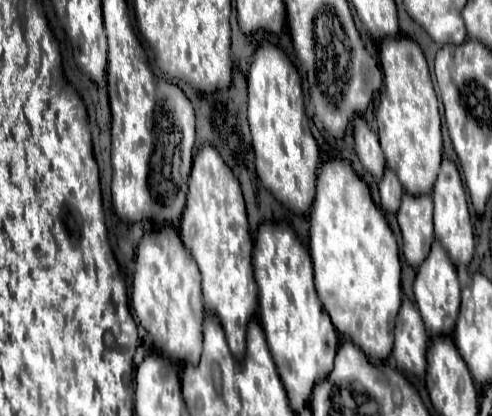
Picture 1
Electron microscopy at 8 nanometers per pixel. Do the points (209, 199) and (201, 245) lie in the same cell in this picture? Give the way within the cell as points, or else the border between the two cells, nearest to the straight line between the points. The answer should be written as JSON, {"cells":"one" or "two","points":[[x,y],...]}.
{"cells":"one","points":[[213,225]]}

